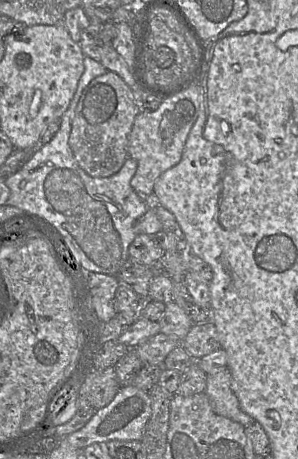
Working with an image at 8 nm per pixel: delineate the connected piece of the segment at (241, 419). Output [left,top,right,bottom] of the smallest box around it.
[204,369,255,425]

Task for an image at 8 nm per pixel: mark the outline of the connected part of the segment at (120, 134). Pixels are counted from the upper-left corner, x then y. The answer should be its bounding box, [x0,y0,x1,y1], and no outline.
[69,71,139,177]

